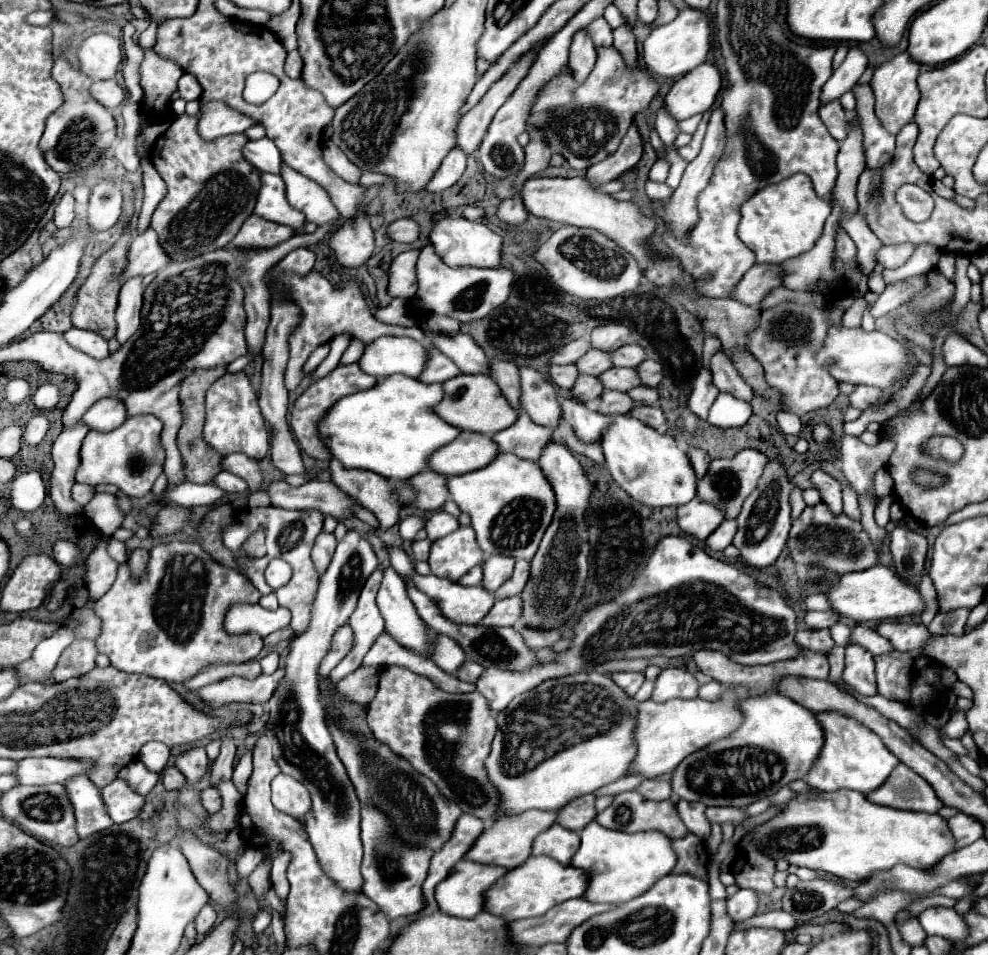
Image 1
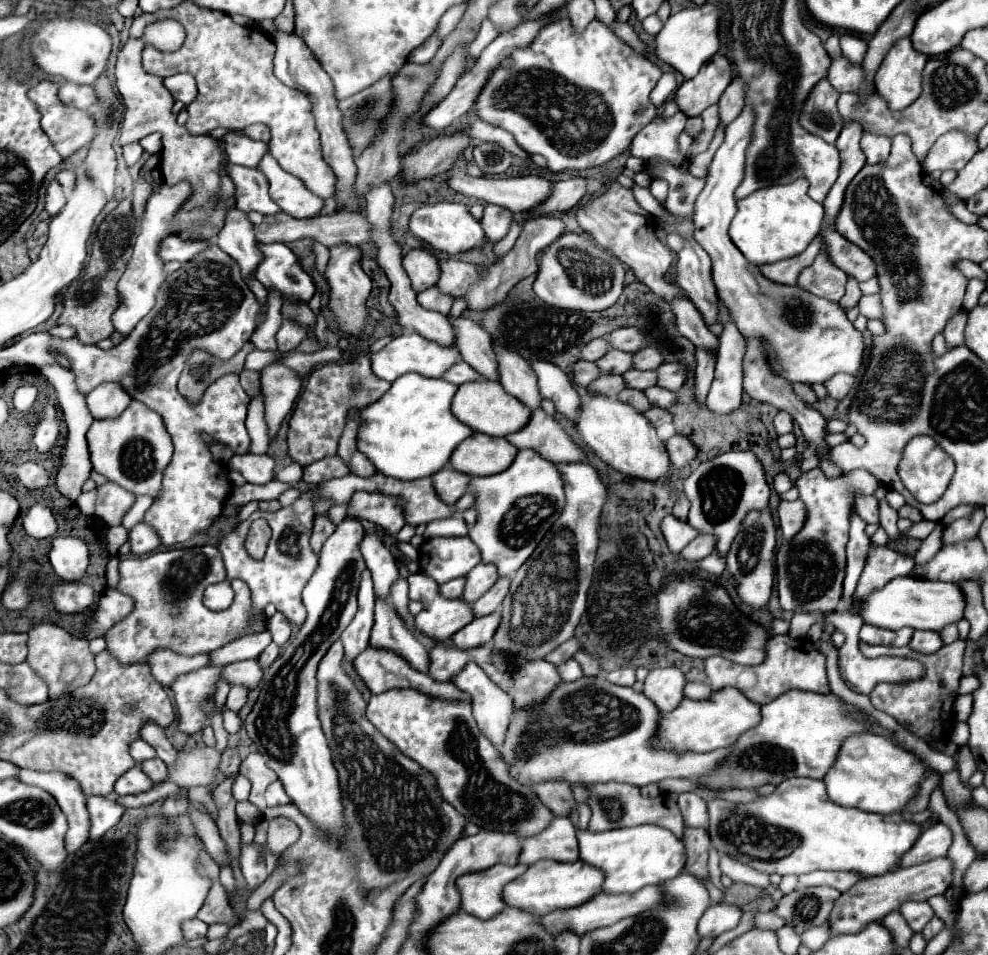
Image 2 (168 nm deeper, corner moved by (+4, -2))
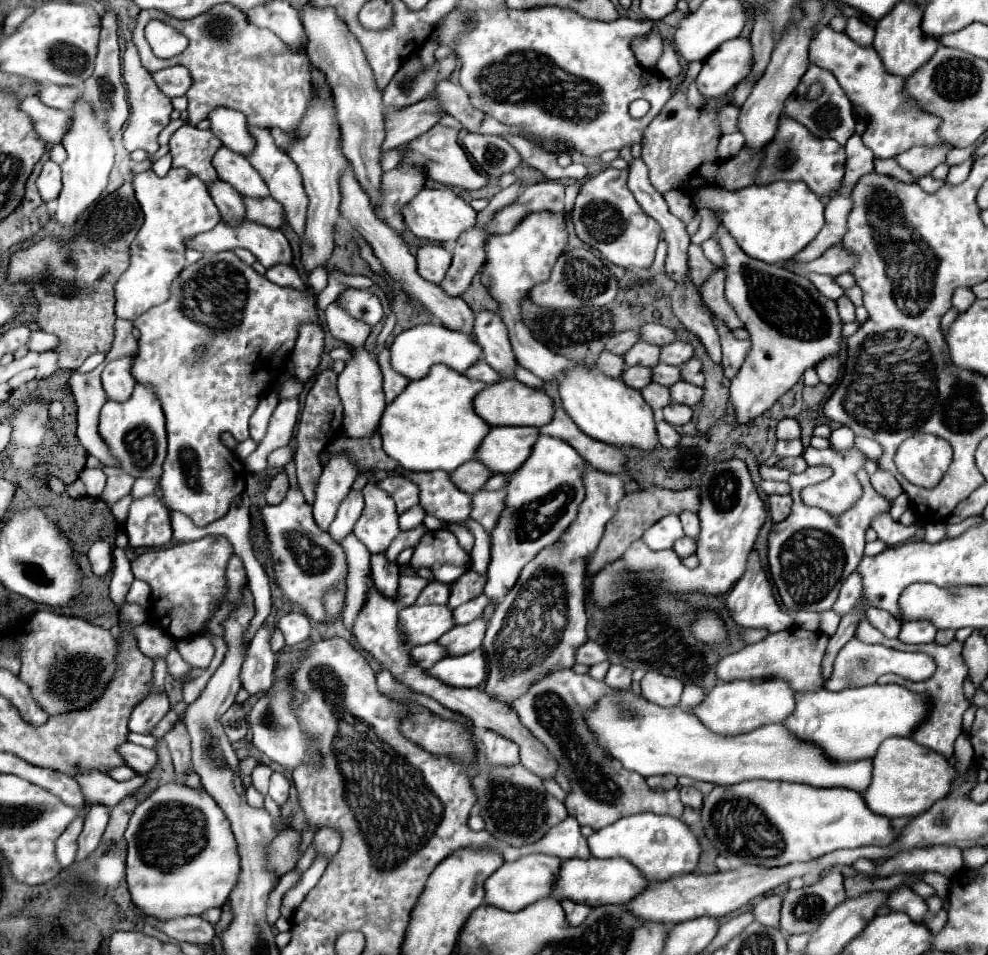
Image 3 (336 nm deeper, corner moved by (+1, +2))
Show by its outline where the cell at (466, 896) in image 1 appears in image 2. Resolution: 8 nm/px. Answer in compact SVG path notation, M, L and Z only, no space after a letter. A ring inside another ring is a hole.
M494 865L480 873L462 875L462 879L458 879L462 909L480 919L492 919L494 915L500 915L502 909L508 907L502 895L506 883L514 881L526 869L528 865Z

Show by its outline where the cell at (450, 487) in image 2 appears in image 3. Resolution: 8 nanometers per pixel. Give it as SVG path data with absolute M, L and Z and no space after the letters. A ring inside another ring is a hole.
M471 459L471 461L459 465L455 471L451 471L449 477L455 487L459 487L463 493L473 495L479 489L483 489L485 481L491 477L491 471L483 463Z

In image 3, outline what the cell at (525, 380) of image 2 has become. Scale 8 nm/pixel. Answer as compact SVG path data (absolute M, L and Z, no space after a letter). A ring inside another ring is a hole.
M485 311L475 313L473 333L483 349L483 357L487 357L487 363L501 375L501 379L515 379L517 359L513 357L509 333L501 317Z

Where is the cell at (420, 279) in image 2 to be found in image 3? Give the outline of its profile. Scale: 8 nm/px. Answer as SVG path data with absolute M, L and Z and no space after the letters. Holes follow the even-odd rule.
M423 245L417 251L417 273L431 283L441 283L451 265L451 253L443 245Z

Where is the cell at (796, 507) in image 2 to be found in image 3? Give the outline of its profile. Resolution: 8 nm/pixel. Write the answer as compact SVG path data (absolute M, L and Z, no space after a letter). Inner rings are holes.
M771 495L769 497L769 509L771 509L771 517L775 523L781 523L789 517L793 507L793 499L791 495Z

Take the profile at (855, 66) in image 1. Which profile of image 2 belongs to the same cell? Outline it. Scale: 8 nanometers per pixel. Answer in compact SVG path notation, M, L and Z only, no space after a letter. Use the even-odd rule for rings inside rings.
M852 33L840 35L840 49L852 63L860 63L864 59L866 47L868 47L868 41L858 35L852 35Z

